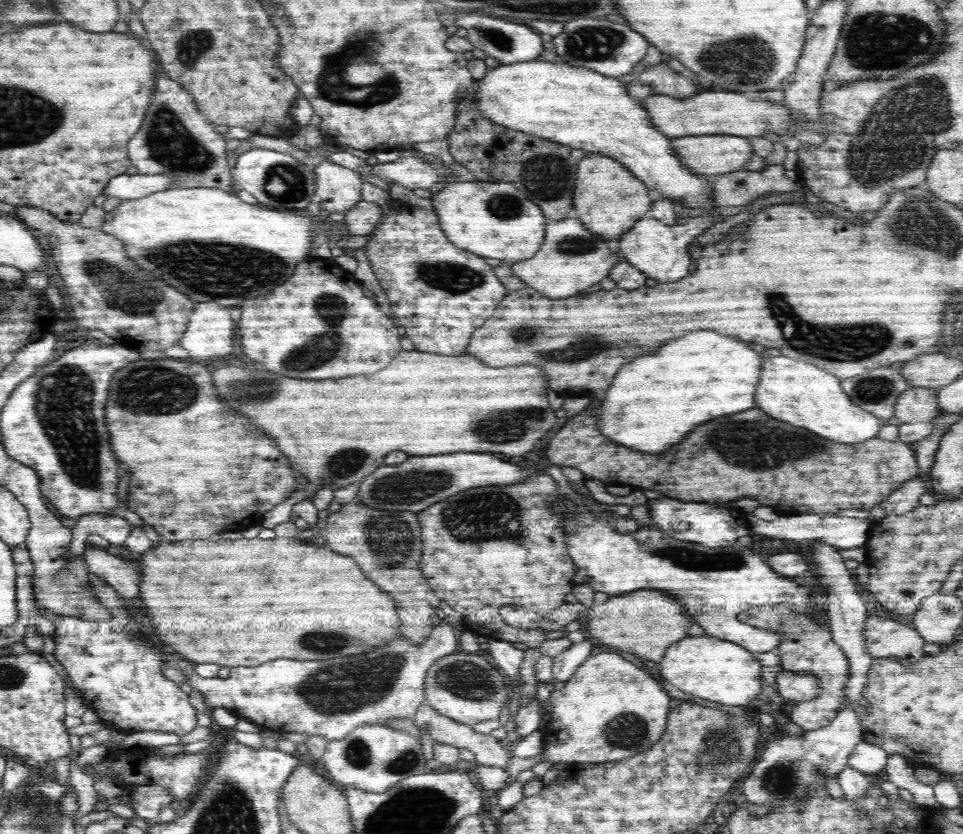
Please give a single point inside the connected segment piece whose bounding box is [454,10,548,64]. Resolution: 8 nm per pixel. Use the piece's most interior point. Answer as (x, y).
(509, 42)

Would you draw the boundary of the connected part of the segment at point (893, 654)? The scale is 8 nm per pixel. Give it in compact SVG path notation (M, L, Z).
M870 615L866 617L863 626L866 650L873 658L896 658L907 662L921 661L925 655L924 637L906 624Z

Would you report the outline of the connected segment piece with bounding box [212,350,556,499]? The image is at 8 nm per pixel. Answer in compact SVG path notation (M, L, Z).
M414 350L412 352L404 351L396 355L392 364L388 364L388 368L374 372L374 376L350 376L350 378L342 378L342 380L294 380L294 378L286 378L286 376L276 376L274 372L266 370L264 366L260 370L226 366L226 368L214 370L212 380L218 388L218 396L224 400L224 404L228 404L236 414L250 418L256 428L260 428L266 436L276 440L280 452L288 458L288 462L292 464L296 476L298 476L296 491L304 490L306 499L314 497L316 492L324 486L324 483L331 484L333 488L344 490L344 486L364 481L364 478L370 476L383 464L384 456L390 452L400 450L414 456L430 456L442 454L442 452L494 452L494 454L500 452L506 456L522 456L534 448L534 440L544 438L548 434L548 430L556 424L554 410L550 408L550 404L544 396L548 390L548 384L546 384L546 376L540 368L534 368L534 366L490 368L490 366L480 364L474 356L446 356L429 352L414 352Z

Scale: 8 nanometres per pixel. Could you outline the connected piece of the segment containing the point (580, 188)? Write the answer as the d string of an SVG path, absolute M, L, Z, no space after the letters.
M590 153L578 163L573 194L574 211L586 231L615 243L650 211L652 204L642 180L617 160L598 153Z

